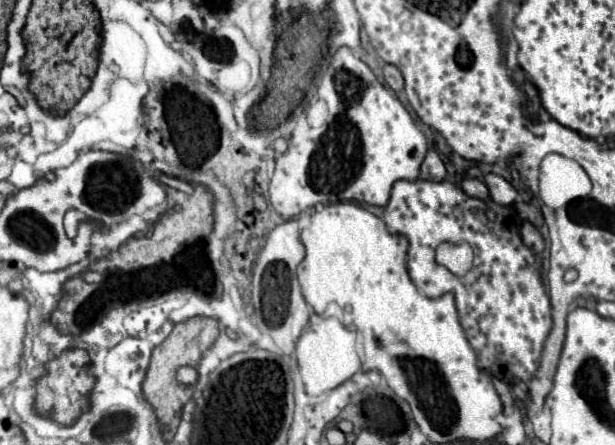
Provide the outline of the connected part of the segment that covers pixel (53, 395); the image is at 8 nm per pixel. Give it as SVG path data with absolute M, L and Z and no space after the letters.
M79 348L67 350L61 356L47 362L47 366L45 366L47 374L37 380L37 400L35 400L37 412L41 416L57 420L59 424L71 426L89 408L89 396L97 382L89 370L89 364L91 364L89 354Z

